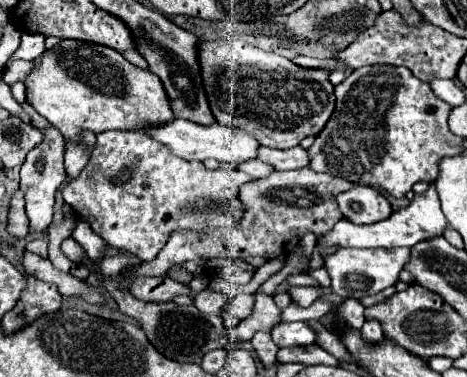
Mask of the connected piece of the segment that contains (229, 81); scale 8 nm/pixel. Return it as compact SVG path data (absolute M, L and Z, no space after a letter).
M221 40L221 42L199 42L197 46L197 58L201 66L201 78L205 86L205 94L211 106L211 112L215 120L223 126L235 126L243 128L247 134L255 136L261 146L269 148L293 148L297 146L305 136L317 136L323 126L327 124L329 116L335 108L335 94L333 84L329 82L329 72L321 68L301 68L293 64L291 60L263 52L245 40Z

